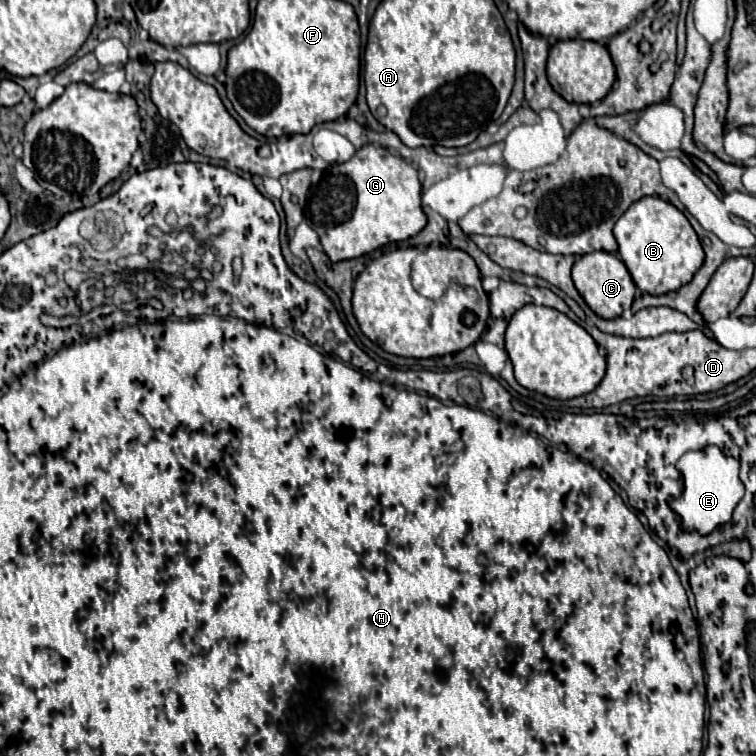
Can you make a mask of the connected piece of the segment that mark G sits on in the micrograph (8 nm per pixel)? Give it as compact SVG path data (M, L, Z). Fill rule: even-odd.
M367 144L359 148L349 162L329 166L323 172L321 180L309 190L305 214L311 220L311 228L319 234L323 250L331 258L331 262L359 258L389 242L407 240L425 228L427 216L421 208L421 190L423 188L419 182L419 174L411 164L407 164L401 156L393 156L381 146Z

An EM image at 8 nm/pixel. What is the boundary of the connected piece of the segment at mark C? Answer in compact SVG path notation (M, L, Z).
M591 252L581 256L573 264L573 282L587 306L601 318L617 318L623 314L623 310L631 308L633 304L633 294L635 294L635 284L633 278L623 264L623 260L617 254L611 252Z

